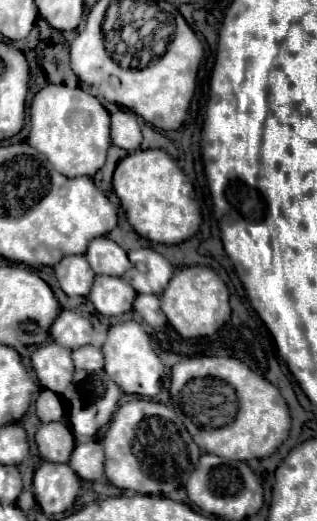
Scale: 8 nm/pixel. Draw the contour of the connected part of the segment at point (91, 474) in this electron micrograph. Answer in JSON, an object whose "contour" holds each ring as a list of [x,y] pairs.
{"contour":[[[99,442],[77,444],[69,464],[71,468],[75,468],[79,478],[87,482],[99,480],[103,476],[103,446]]]}

